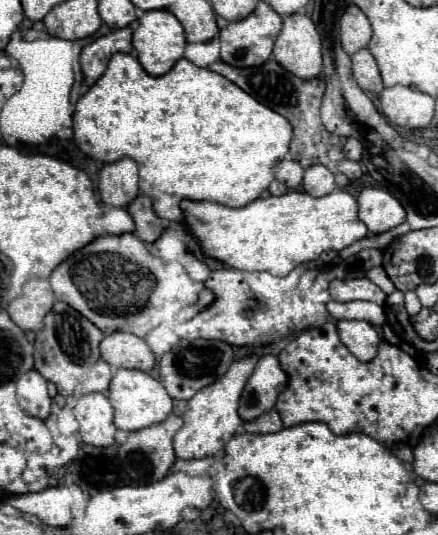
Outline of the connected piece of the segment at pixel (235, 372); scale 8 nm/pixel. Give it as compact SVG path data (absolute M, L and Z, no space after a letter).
M255 357L235 361L231 365L231 369L227 371L227 375L223 375L223 379L219 379L219 383L205 387L203 391L199 391L199 395L189 399L187 411L183 413L183 427L173 437L175 457L201 459L207 455L217 455L225 449L225 445L229 443L229 439L233 437L237 427L241 425L241 419L237 415L237 403L239 403L241 389L245 385L247 377L251 375L253 367L255 367Z

